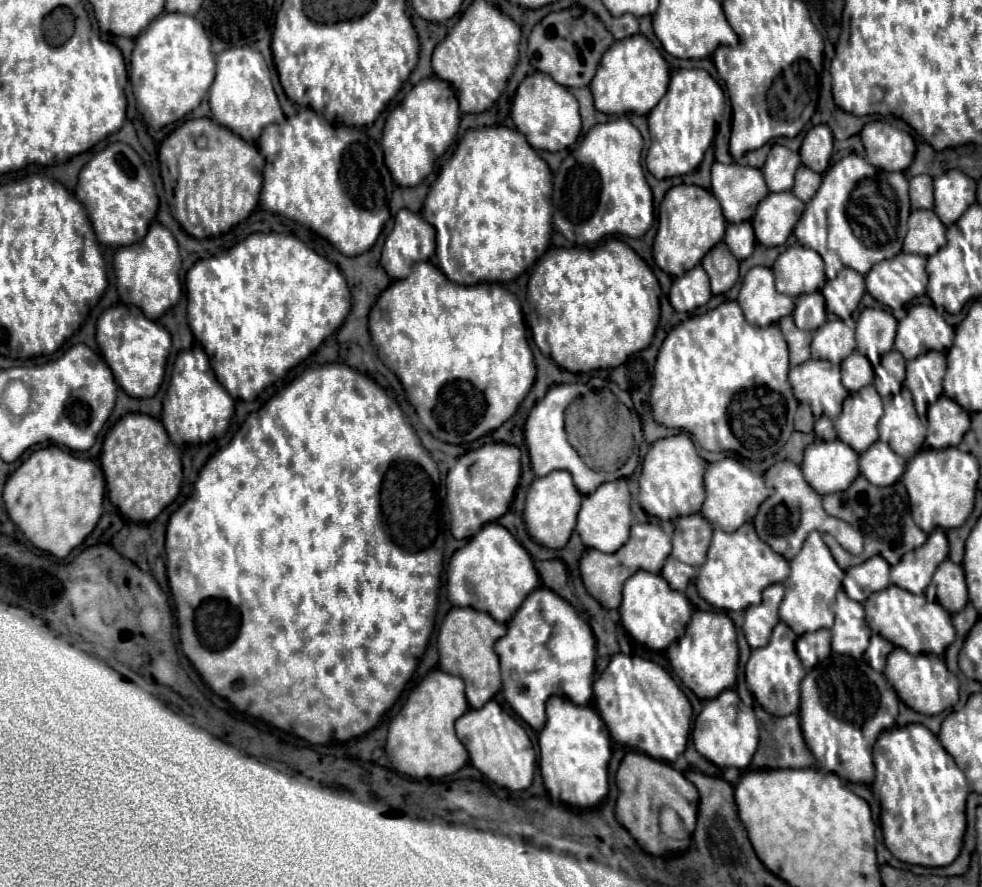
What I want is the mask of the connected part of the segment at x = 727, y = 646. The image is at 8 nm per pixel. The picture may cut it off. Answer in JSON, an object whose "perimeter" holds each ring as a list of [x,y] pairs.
{"perimeter":[[[696,610],[686,628],[686,634],[666,650],[670,666],[676,676],[698,696],[698,698],[714,698],[718,692],[734,688],[736,670],[738,670],[738,644],[736,630],[732,620],[726,614],[702,612]]]}

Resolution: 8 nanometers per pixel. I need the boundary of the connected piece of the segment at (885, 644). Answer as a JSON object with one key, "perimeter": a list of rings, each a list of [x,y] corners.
{"perimeter":[[[872,634],[870,646],[868,646],[866,654],[864,654],[864,660],[866,660],[874,670],[882,672],[884,666],[886,666],[886,658],[888,658],[888,654],[890,654],[892,650],[894,650],[894,644],[890,644],[886,638],[882,638],[882,636],[878,636],[878,634]]]}

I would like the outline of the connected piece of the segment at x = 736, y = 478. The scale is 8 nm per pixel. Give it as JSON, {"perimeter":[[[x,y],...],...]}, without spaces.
{"perimeter":[[[724,458],[720,462],[710,464],[704,476],[704,484],[706,500],[702,504],[702,516],[706,516],[706,520],[710,520],[714,528],[720,528],[724,532],[734,532],[742,524],[750,522],[756,516],[762,500],[770,496],[770,488],[766,488],[764,478],[760,474],[754,474],[734,458]]]}

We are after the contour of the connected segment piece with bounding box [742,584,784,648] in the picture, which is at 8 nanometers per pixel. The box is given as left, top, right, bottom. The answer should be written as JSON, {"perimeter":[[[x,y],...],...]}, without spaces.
{"perimeter":[[[772,584],[764,590],[762,602],[750,606],[744,616],[744,636],[752,648],[762,648],[768,644],[772,628],[778,624],[778,606],[784,598],[784,586]]]}

